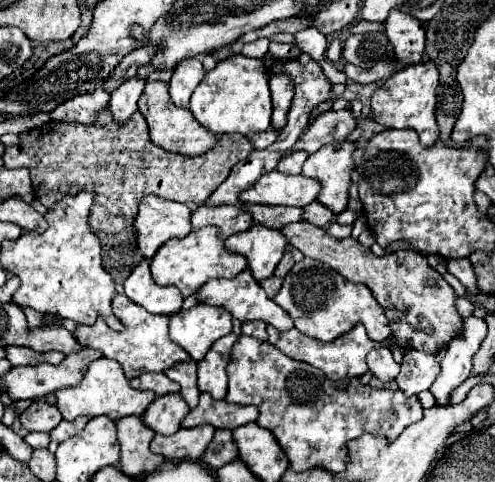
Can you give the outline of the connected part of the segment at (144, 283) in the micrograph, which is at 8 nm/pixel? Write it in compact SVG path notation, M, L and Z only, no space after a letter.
M143 259L125 281L125 295L149 313L173 315L181 309L183 297L173 285L157 285L149 273L149 263Z

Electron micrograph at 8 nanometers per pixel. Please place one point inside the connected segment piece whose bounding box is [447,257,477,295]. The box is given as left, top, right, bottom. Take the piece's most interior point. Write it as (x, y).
(461, 268)

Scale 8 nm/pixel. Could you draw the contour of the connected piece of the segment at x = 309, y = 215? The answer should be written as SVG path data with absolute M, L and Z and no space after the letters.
M313 201L305 207L305 221L319 225L319 227L329 227L329 223L335 219L335 213L325 209L325 205L321 205L319 201Z

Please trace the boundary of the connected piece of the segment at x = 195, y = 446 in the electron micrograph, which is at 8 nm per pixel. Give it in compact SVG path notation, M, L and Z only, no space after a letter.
M201 425L193 429L179 429L169 437L155 435L151 443L151 451L161 453L167 459L197 461L205 453L209 441L213 439L213 433L215 433L213 425Z

